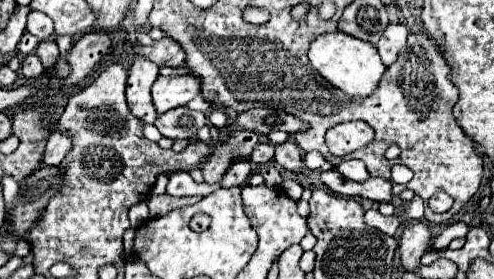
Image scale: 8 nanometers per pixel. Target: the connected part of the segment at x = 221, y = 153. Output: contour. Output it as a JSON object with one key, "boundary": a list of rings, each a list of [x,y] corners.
{"boundary":[[[249,130],[231,132],[227,138],[223,138],[223,142],[213,148],[213,152],[209,154],[209,158],[205,160],[205,164],[201,168],[205,182],[219,184],[223,174],[235,160],[239,160],[239,158],[249,160],[257,142],[259,142],[259,136]]]}

